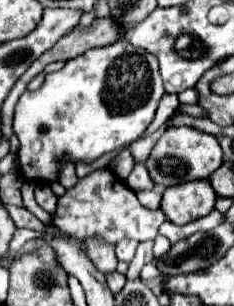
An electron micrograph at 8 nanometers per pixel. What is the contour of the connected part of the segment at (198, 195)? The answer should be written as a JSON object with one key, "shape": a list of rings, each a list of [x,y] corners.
{"shape":[[[208,180],[184,182],[170,186],[162,196],[162,212],[174,224],[186,224],[194,218],[206,216],[216,202],[216,194]]]}

